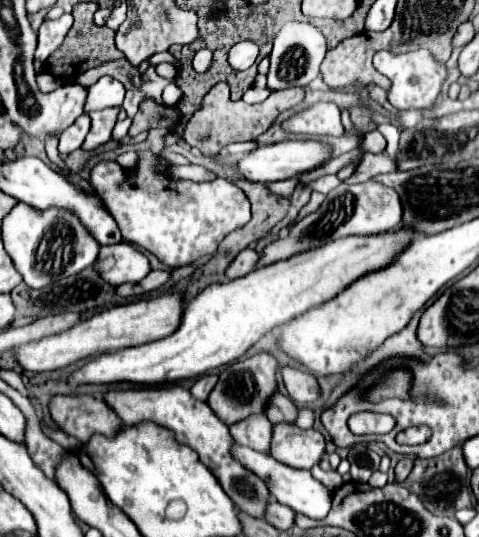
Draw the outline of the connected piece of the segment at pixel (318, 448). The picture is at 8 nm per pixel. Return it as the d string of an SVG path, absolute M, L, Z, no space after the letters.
M273 427L273 457L293 469L311 469L325 455L325 439L315 429Z

